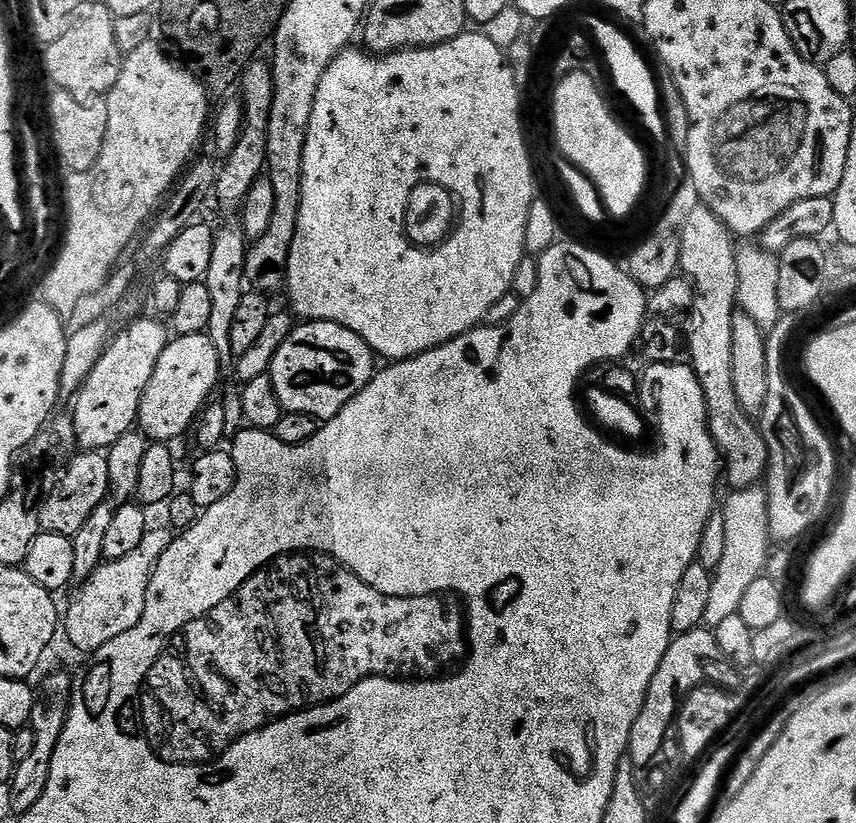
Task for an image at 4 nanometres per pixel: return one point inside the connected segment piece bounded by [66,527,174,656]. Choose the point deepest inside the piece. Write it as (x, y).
(110, 602)

